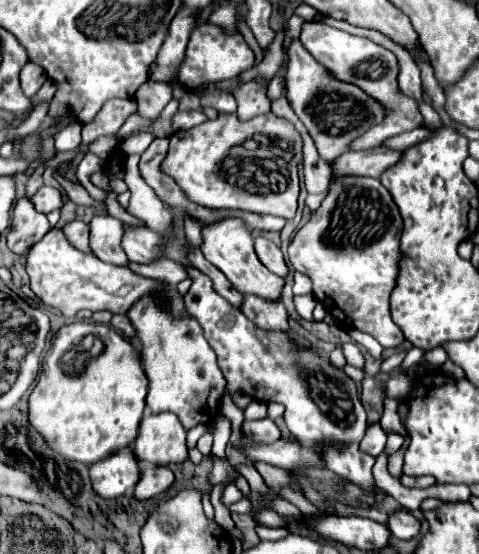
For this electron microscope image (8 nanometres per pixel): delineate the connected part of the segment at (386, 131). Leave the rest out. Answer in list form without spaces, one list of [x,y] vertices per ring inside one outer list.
[[[305,22],[299,38],[305,44],[305,48],[309,50],[309,54],[315,56],[315,60],[321,66],[325,66],[325,70],[331,76],[337,76],[337,80],[345,80],[349,84],[357,84],[363,92],[369,92],[369,96],[373,96],[375,100],[381,100],[381,104],[389,104],[389,108],[393,108],[393,112],[389,112],[389,116],[385,116],[385,120],[381,124],[369,128],[369,132],[365,132],[361,138],[353,140],[349,144],[351,150],[367,150],[367,148],[379,146],[383,140],[387,140],[395,134],[423,126],[423,118],[417,110],[417,102],[403,96],[397,86],[399,64],[397,64],[397,58],[393,52],[385,50],[383,46],[377,46],[375,42],[371,42],[367,38],[351,36],[351,34],[335,30],[323,22]]]

